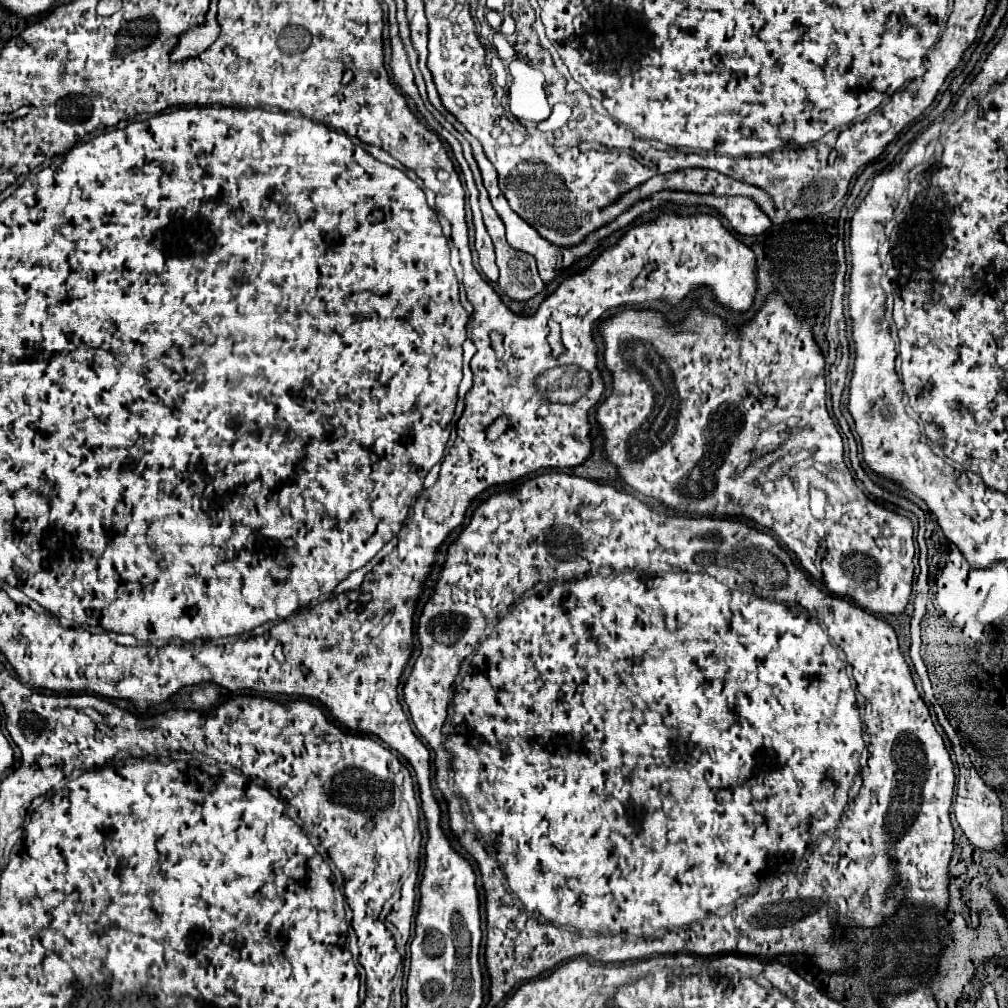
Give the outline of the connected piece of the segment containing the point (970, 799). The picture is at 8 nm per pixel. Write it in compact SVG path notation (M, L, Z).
M944 718L944 732L946 736L950 738L952 742L952 750L954 750L954 756L956 756L956 766L958 766L958 776L956 776L956 796L954 796L953 813L956 817L960 828L963 830L966 838L982 848L982 850L1004 850L1004 834L1002 834L1002 810L1000 810L1000 800L996 796L996 792L992 788L988 788L984 784L984 780L978 776L976 768L972 766L964 746L962 746L962 740L958 736L958 732L948 726L950 722L946 722Z

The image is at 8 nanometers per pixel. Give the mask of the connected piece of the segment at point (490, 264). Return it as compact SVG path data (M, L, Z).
M478 202L470 204L472 208L472 214L474 214L474 226L476 226L476 252L478 252L478 264L482 268L482 272L486 274L488 280L496 282L498 280L498 266L494 262L494 246L492 246L492 240L482 224L482 216L480 216L480 206Z

